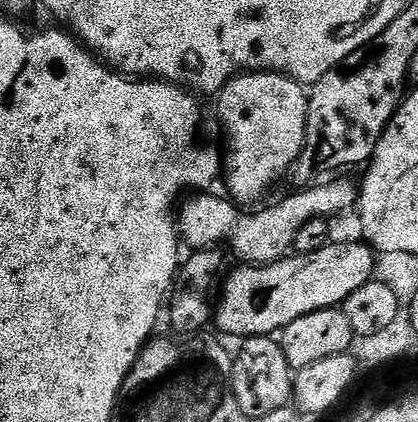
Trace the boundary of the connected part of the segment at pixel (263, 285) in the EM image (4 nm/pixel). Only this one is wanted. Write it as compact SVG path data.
M361 241L352 244L329 242L316 249L316 253L291 253L275 263L238 265L221 284L216 299L216 327L218 323L226 335L273 336L292 325L296 317L341 308L343 301L356 293L360 285L375 278L375 262L374 248Z

